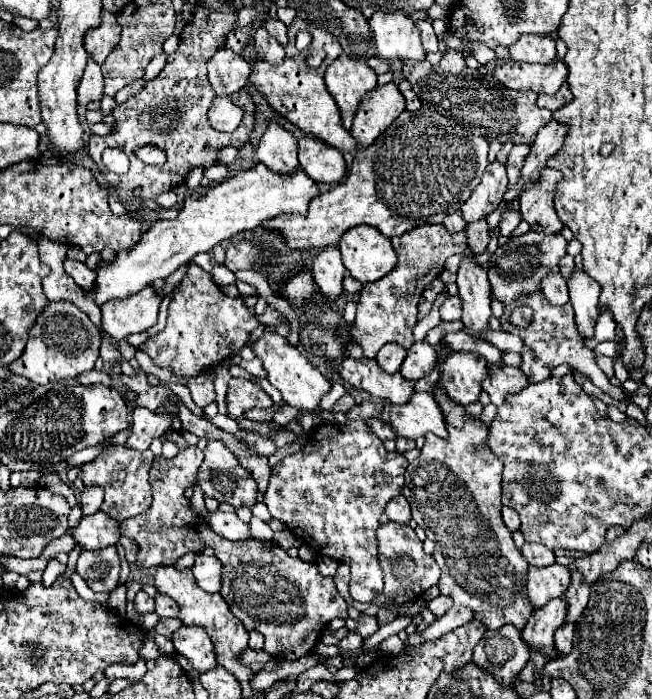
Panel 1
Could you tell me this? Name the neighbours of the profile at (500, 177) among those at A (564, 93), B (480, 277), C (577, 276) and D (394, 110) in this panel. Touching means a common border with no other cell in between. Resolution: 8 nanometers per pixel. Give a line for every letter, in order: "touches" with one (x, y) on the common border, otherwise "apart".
A: apart
B: apart
C: apart
D: apart

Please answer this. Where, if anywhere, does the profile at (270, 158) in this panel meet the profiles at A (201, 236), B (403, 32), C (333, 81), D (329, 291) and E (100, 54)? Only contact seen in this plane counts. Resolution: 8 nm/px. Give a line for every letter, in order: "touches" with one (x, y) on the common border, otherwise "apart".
A: touches (273, 171)
B: apart
C: apart
D: apart
E: apart

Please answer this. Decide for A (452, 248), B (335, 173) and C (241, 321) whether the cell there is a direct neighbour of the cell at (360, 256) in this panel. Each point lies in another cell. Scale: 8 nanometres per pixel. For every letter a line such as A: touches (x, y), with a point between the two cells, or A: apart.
A: touches (392, 268)
B: apart
C: apart

